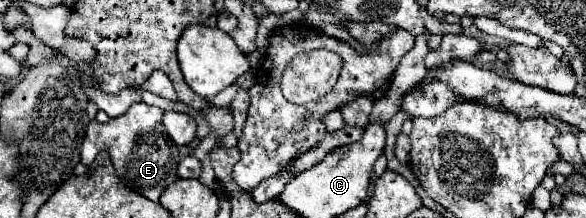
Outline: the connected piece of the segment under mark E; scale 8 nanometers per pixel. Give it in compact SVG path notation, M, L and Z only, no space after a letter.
M134 103L128 109L128 113L114 117L108 123L90 121L80 153L82 163L90 167L100 151L108 151L118 179L128 189L148 197L150 201L158 201L162 191L178 179L178 163L180 163L178 147L170 143L170 137L162 127L162 115L164 111L158 107L150 107L146 103Z

